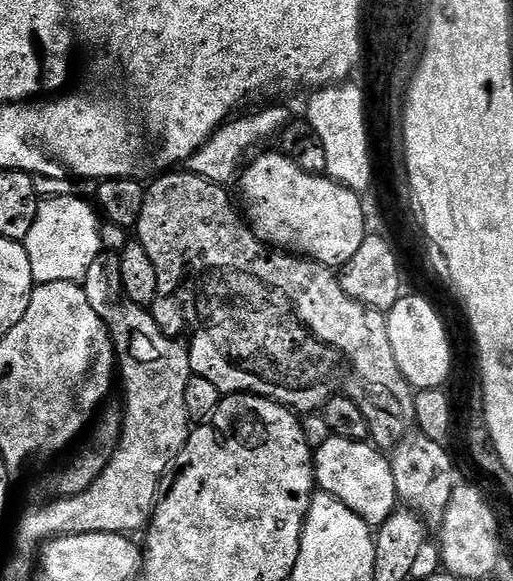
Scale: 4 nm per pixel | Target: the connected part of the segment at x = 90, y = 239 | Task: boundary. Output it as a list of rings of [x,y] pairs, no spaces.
[[[60,195],[45,203],[43,200],[37,206],[30,233],[22,240],[30,261],[33,284],[58,281],[80,283],[86,277],[90,265],[94,265],[94,261],[105,254],[105,224],[99,210],[89,200],[88,203],[76,195]]]

